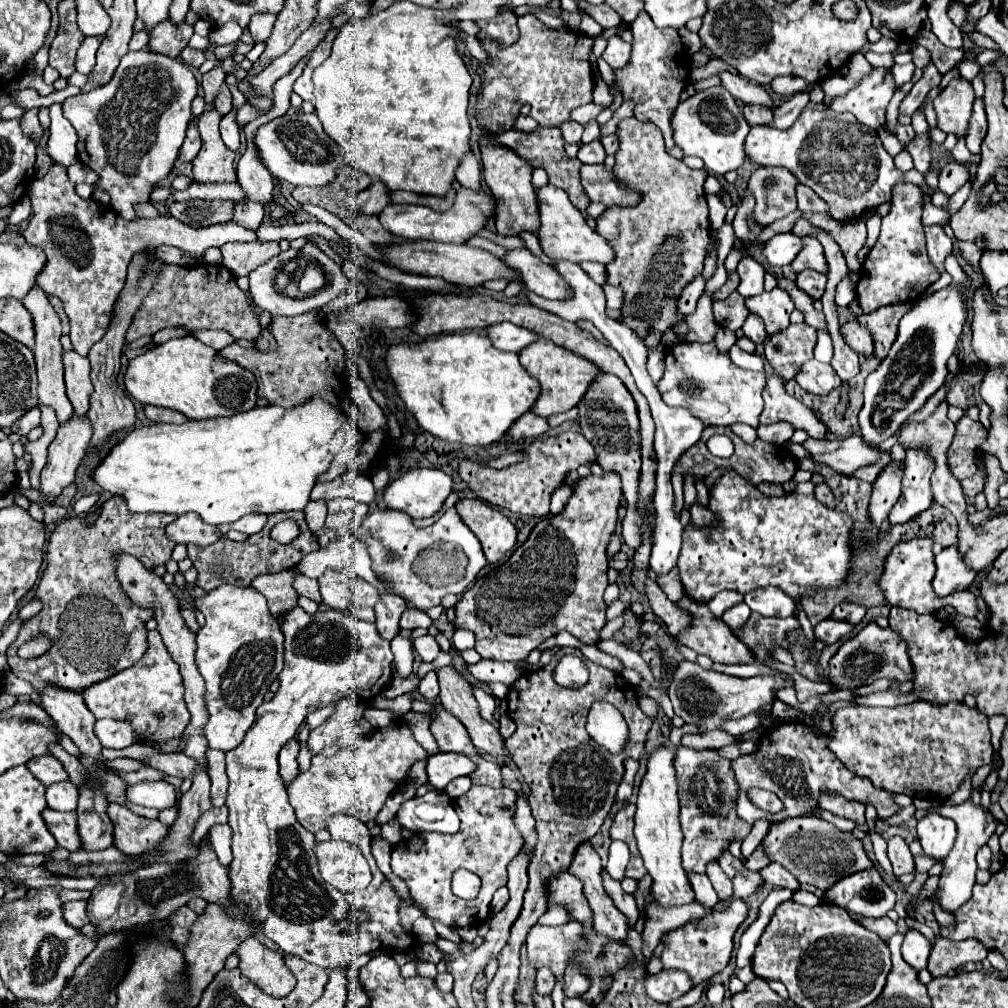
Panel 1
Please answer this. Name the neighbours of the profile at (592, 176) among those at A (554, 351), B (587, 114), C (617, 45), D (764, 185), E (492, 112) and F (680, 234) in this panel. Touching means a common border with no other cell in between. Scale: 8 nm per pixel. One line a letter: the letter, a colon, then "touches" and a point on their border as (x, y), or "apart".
A: apart
B: apart
C: apart
D: apart
E: apart
F: touches (627, 188)

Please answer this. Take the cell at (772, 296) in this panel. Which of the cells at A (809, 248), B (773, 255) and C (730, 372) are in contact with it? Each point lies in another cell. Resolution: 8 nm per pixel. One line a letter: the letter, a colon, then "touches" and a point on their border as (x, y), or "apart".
A: apart
B: apart
C: apart

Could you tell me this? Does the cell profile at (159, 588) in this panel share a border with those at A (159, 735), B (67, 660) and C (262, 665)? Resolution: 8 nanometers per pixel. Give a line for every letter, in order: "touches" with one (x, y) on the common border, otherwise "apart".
A: touches (180, 675)
B: touches (121, 583)
C: touches (203, 690)

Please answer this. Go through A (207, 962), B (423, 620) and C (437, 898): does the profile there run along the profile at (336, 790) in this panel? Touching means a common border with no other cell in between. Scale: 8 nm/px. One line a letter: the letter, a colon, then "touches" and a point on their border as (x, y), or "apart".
A: touches (295, 813)
B: apart
C: apart

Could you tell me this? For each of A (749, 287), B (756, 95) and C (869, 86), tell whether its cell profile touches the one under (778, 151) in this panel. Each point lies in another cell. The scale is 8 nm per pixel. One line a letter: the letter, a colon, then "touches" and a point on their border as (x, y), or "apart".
A: apart
B: apart
C: touches (855, 118)

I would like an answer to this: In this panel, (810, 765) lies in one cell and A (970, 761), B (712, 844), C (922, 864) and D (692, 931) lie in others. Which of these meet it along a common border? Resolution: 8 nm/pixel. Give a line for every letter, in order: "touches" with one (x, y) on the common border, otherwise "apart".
A: touches (854, 771)
B: touches (737, 796)
C: apart
D: apart

